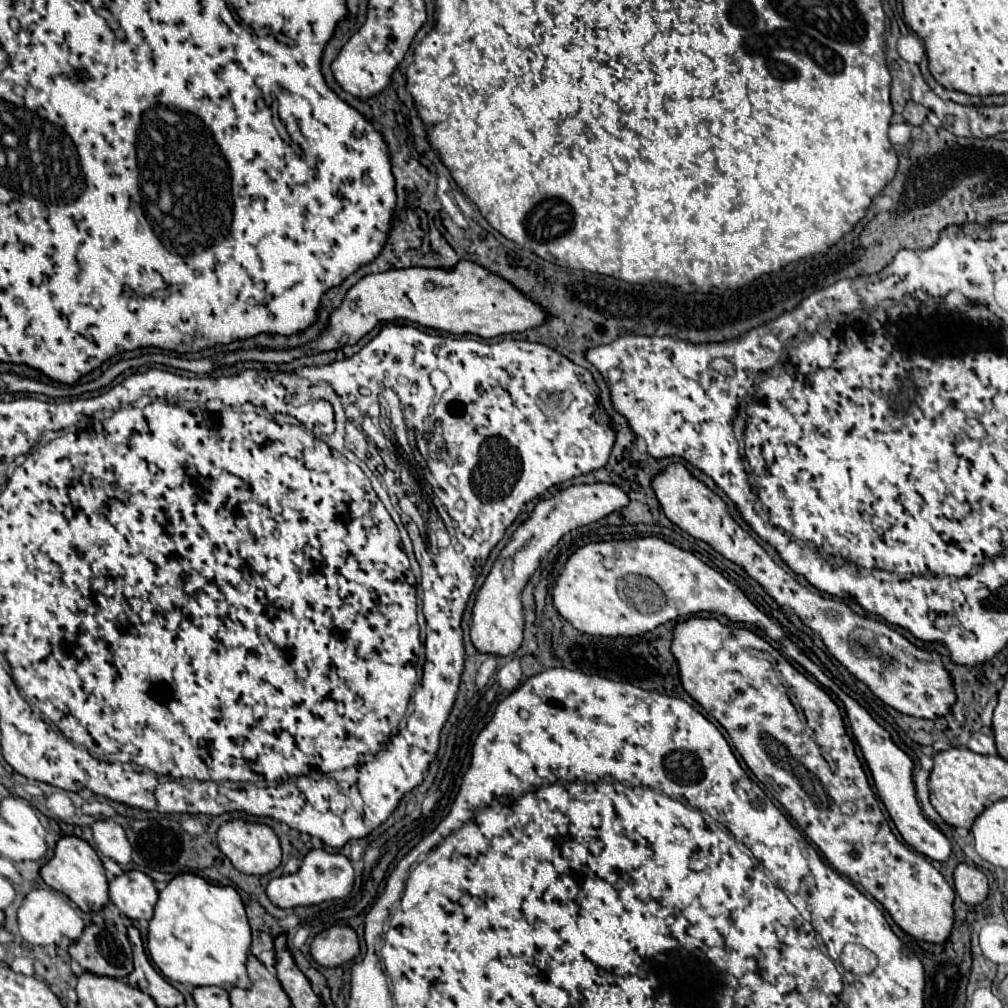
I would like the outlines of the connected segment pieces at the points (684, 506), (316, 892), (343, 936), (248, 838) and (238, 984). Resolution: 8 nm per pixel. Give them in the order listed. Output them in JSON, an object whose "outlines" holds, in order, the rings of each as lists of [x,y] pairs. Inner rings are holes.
{"outlines":[[[[671,464],[667,466],[665,472],[661,472],[655,480],[653,480],[653,488],[655,488],[655,494],[657,494],[657,500],[665,512],[665,516],[677,524],[683,532],[691,534],[693,538],[697,540],[703,540],[707,542],[713,550],[717,550],[721,556],[725,556],[727,560],[735,562],[737,566],[741,566],[755,582],[759,582],[765,592],[781,606],[781,608],[791,608],[805,626],[809,626],[821,640],[823,644],[827,646],[827,650],[857,678],[861,680],[863,684],[869,686],[869,690],[881,700],[885,702],[887,706],[899,710],[901,714],[909,714],[909,716],[915,716],[915,718],[941,718],[949,712],[949,708],[953,706],[955,702],[955,692],[953,692],[953,684],[951,684],[951,678],[949,678],[949,672],[945,670],[943,662],[941,662],[941,656],[935,654],[935,652],[927,652],[927,650],[921,650],[917,646],[913,646],[905,636],[901,636],[897,630],[893,630],[891,626],[887,624],[881,624],[873,618],[861,618],[857,616],[849,606],[845,606],[843,602],[837,602],[833,598],[823,598],[819,594],[813,594],[809,592],[805,586],[801,586],[799,582],[795,582],[785,570],[781,570],[781,566],[777,566],[771,556],[751,538],[749,532],[745,532],[727,512],[727,506],[725,502],[715,494],[711,492],[703,482],[699,482],[697,478],[691,476],[691,472],[683,466],[683,464]]],[[[311,850],[299,868],[299,872],[291,876],[273,878],[267,886],[267,898],[279,908],[295,908],[295,906],[315,906],[327,900],[345,898],[355,882],[353,866],[349,858],[343,854],[329,854],[325,850]]],[[[333,926],[315,936],[311,942],[311,956],[325,968],[337,968],[359,956],[359,940],[353,928]]],[[[229,820],[217,832],[219,850],[231,860],[231,864],[243,874],[269,874],[281,864],[281,846],[275,832],[265,824],[249,824],[245,820]]],[[[181,874],[173,878],[167,884],[167,888],[159,892],[159,902],[149,922],[147,946],[149,946],[151,960],[173,982],[191,984],[191,986],[221,986],[225,990],[231,988],[247,990],[251,986],[245,970],[249,946],[251,946],[251,930],[247,924],[243,902],[231,886],[211,884],[195,874]]]]}

